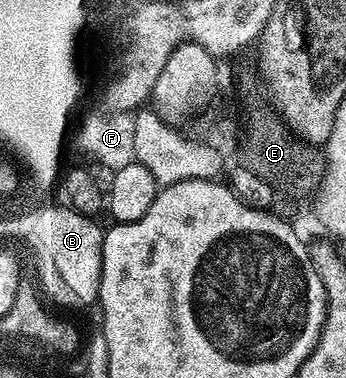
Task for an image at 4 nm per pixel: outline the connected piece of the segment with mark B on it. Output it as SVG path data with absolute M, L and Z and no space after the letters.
M47 206L40 208L40 215L32 221L32 232L36 247L50 255L69 287L84 300L95 305L100 299L100 279L102 278L102 246L104 245L103 227L96 225L91 216L83 216L69 208Z

